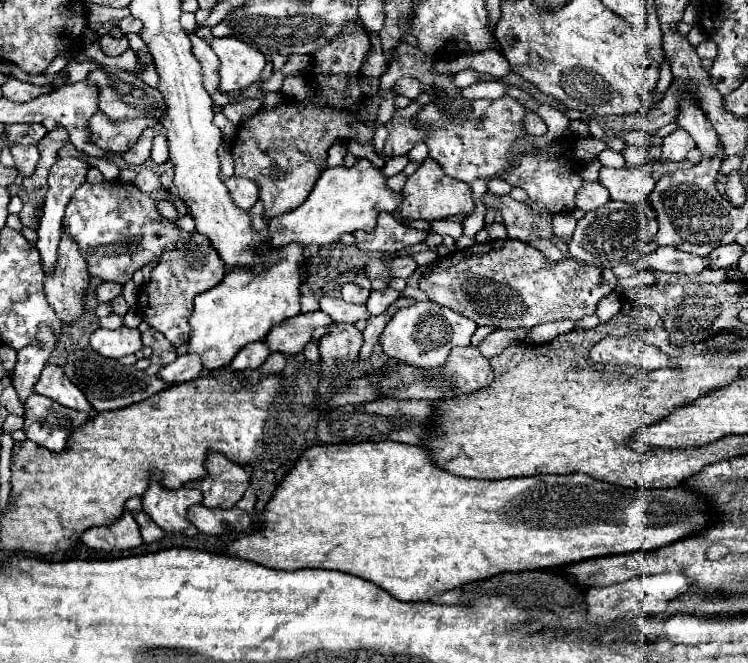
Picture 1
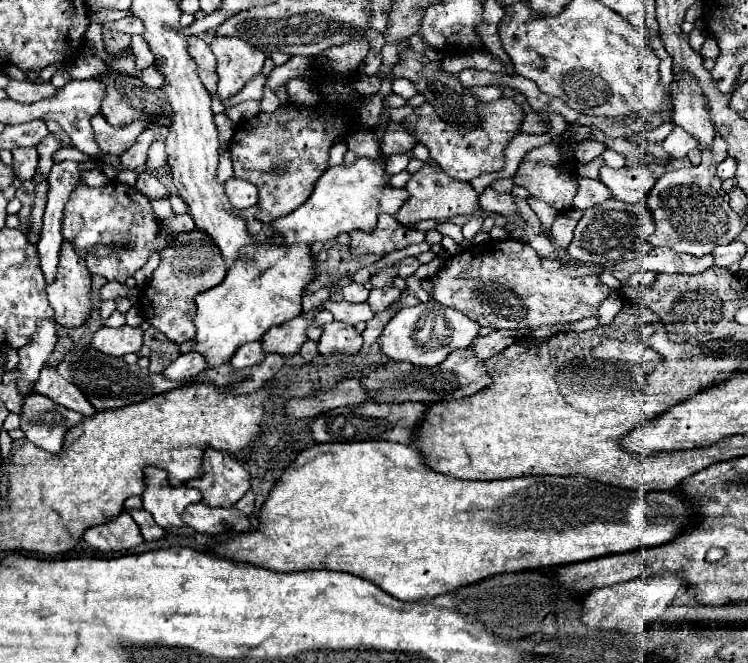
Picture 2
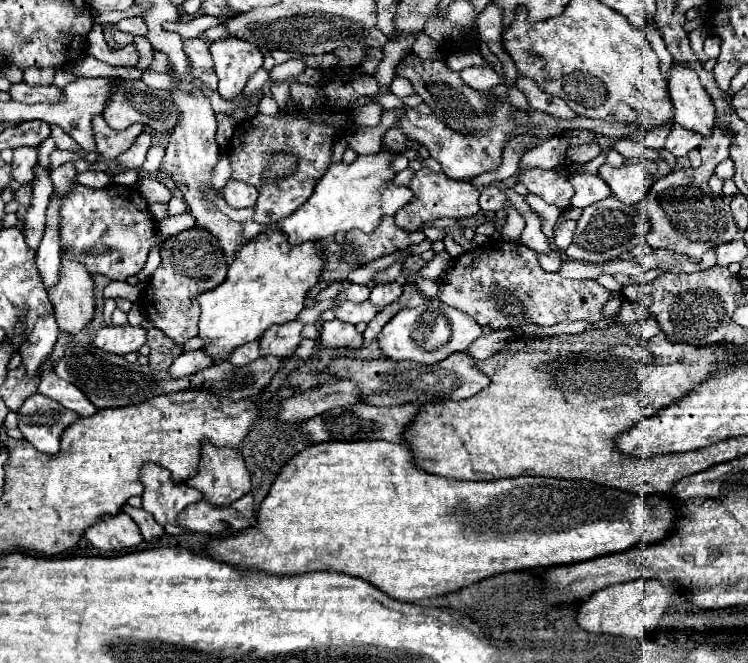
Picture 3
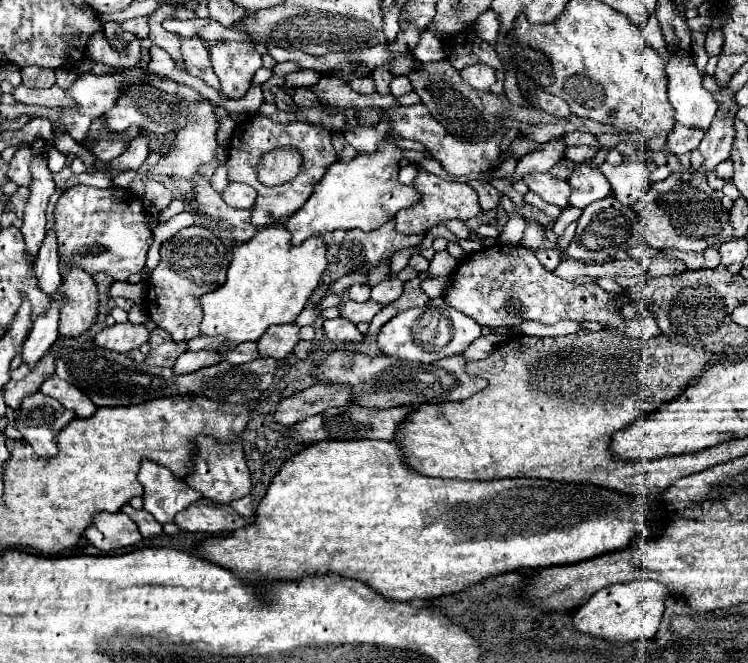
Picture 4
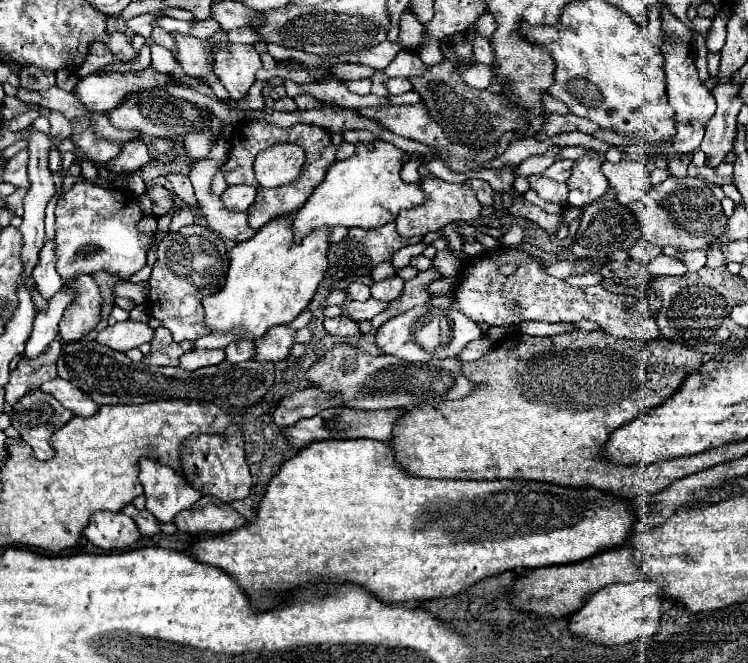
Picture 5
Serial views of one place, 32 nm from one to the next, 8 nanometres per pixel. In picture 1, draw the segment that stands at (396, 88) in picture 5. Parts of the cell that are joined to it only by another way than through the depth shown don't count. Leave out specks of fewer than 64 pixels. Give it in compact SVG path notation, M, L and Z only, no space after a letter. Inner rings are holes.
M402 78L402 80L398 80L398 92L404 94L406 98L410 98L410 100L416 100L424 92L420 86L422 86L422 82L414 80L414 78Z

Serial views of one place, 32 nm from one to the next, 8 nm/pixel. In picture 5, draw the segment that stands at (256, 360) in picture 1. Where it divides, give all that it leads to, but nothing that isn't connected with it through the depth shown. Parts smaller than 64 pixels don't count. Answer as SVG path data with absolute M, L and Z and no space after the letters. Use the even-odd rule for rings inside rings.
M238 340L226 348L226 360L232 364L252 360L254 356L256 356L256 344L252 340Z

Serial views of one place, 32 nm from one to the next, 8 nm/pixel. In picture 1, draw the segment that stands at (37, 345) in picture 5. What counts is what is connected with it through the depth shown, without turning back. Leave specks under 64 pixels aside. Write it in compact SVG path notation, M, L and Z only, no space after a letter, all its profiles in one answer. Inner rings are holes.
M40 328L40 340L44 340L44 348L26 346L18 350L18 362L10 372L12 386L16 388L22 404L26 404L26 398L32 396L32 384L36 384L36 380L40 378L42 368L46 366L46 360L54 350L52 332L48 332L48 328Z

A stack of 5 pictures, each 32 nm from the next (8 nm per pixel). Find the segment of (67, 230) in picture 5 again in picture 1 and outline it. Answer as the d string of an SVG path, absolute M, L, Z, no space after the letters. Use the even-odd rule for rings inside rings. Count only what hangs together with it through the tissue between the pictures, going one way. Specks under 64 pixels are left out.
M104 180L100 184L84 182L76 194L72 194L62 226L76 240L82 256L88 262L90 276L124 286L128 280L132 280L136 270L160 260L160 256L176 248L178 242L192 238L192 232L178 228L172 220L158 212L156 202L172 202L172 198L174 192L168 186L162 186L154 192L142 192L134 184L120 180Z

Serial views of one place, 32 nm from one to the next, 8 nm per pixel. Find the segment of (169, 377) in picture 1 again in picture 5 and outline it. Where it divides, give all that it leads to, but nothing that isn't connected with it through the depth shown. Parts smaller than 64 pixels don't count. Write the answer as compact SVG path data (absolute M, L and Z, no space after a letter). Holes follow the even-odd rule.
M192 350L192 352L186 352L184 356L180 356L178 368L194 372L204 366L220 364L222 360L224 360L224 350Z

